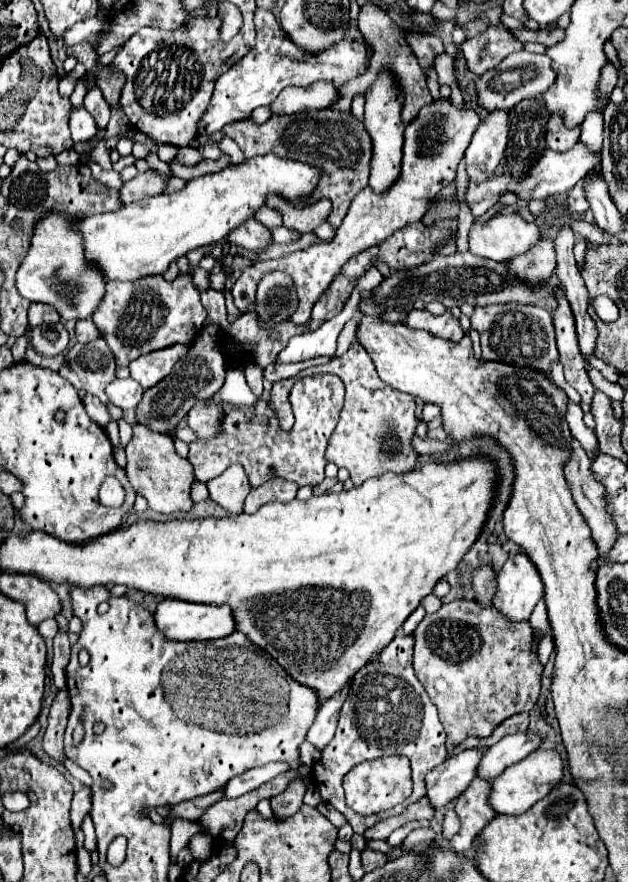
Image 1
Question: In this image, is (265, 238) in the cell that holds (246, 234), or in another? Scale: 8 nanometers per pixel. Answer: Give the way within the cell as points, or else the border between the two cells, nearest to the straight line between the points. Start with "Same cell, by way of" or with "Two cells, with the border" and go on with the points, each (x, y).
Same cell, by way of (261, 242)

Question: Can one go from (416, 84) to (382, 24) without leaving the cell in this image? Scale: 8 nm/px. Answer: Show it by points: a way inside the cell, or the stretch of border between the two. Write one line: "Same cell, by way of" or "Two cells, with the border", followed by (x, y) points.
Same cell, by way of (402, 61)

